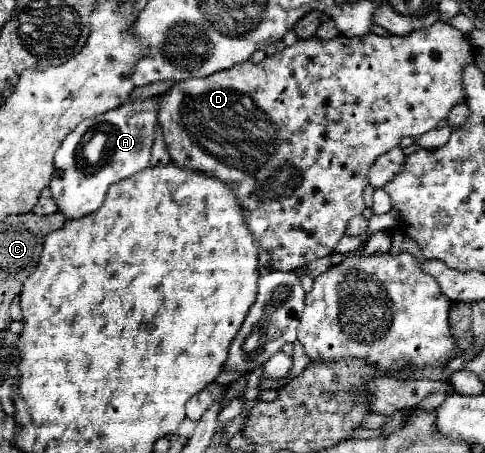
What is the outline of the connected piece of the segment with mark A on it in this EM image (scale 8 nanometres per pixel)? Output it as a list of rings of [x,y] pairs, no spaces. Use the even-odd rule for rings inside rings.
[[[158,97],[124,103],[104,115],[86,119],[64,139],[54,155],[54,173],[48,187],[66,219],[78,219],[94,213],[102,205],[110,185],[148,167],[154,125],[158,121],[156,99]]]

